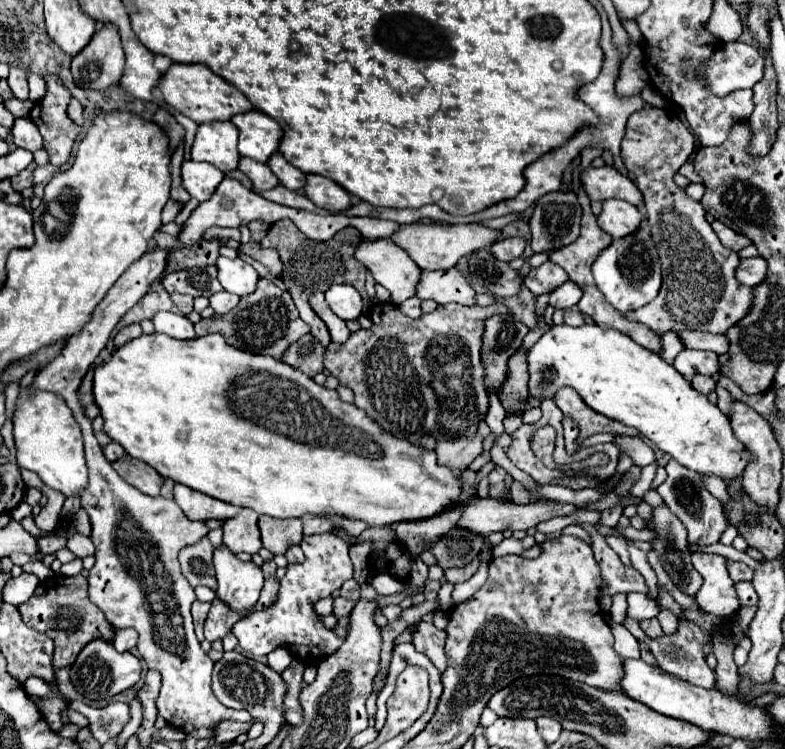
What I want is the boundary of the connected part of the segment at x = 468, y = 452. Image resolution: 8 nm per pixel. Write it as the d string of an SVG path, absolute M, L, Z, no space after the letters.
M474 433L472 437L458 437L456 441L438 441L436 453L440 465L448 465L454 473L462 473L482 453L484 437Z

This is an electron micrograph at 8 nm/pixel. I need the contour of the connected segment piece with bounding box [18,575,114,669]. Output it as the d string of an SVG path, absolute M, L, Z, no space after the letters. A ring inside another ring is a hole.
M52 575L42 583L38 583L34 595L18 607L22 619L30 621L32 629L46 633L54 641L54 657L52 657L54 669L70 667L88 641L92 639L112 641L114 637L112 625L108 625L104 613L96 605L92 605L86 587L88 583L82 575L74 575L74 577Z

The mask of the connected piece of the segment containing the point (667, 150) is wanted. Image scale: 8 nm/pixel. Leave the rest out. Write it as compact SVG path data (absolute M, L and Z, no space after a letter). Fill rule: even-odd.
M646 105L644 109L636 111L626 125L626 135L622 139L622 161L630 173L636 175L636 185L644 195L646 203L646 219L650 223L660 223L662 229L662 241L658 245L664 283L654 301L648 305L632 311L626 315L630 321L640 321L648 325L652 331L684 331L684 329L696 329L696 331L708 331L708 333L726 333L728 327L736 325L744 313L748 313L748 305L752 305L752 289L736 281L736 265L740 263L740 257L736 251L724 247L716 233L712 231L710 223L706 221L706 211L700 205L700 201L694 201L686 195L682 187L674 183L674 175L678 169L688 161L690 153L694 149L694 139L690 131L684 127L684 123L678 119L676 113L656 109Z

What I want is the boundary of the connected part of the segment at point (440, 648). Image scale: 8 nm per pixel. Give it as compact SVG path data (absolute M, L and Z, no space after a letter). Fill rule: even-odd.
M420 621L418 629L414 633L414 647L424 653L440 673L446 669L446 655L444 655L444 643L446 643L446 631L440 631L434 627L434 623Z

